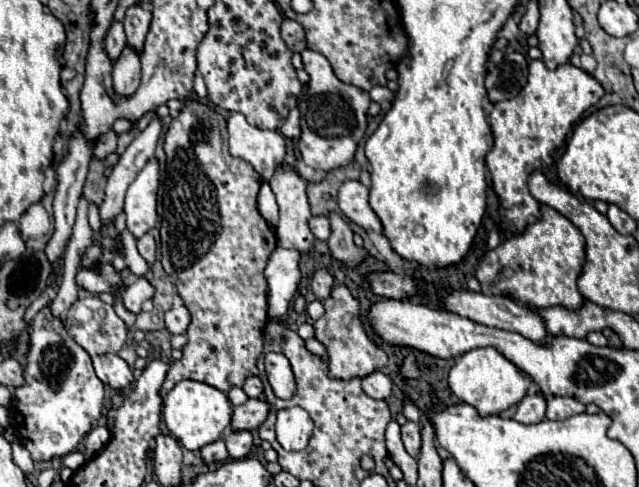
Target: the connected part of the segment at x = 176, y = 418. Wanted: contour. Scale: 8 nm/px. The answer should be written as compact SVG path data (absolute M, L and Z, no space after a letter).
M200 381L176 383L164 403L164 419L170 435L192 451L202 449L204 445L220 439L224 429L230 427L230 417L232 417L232 403L228 401L226 393Z

